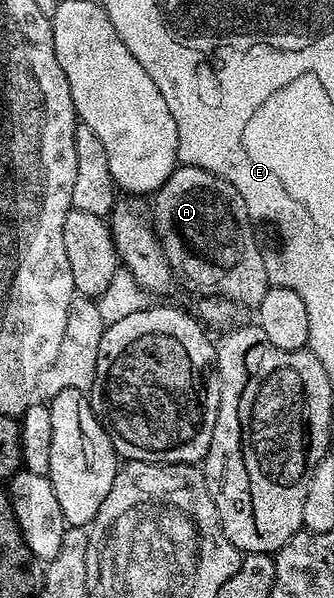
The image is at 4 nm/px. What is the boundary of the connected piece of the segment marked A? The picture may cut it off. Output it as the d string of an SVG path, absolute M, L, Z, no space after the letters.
M178 164L152 198L151 212L157 242L180 284L182 281L191 292L201 297L225 297L239 307L261 306L263 295L267 295L271 287L267 257L261 254L261 245L253 234L255 222L249 216L247 203L243 203L239 191L235 191L231 183L206 169Z

